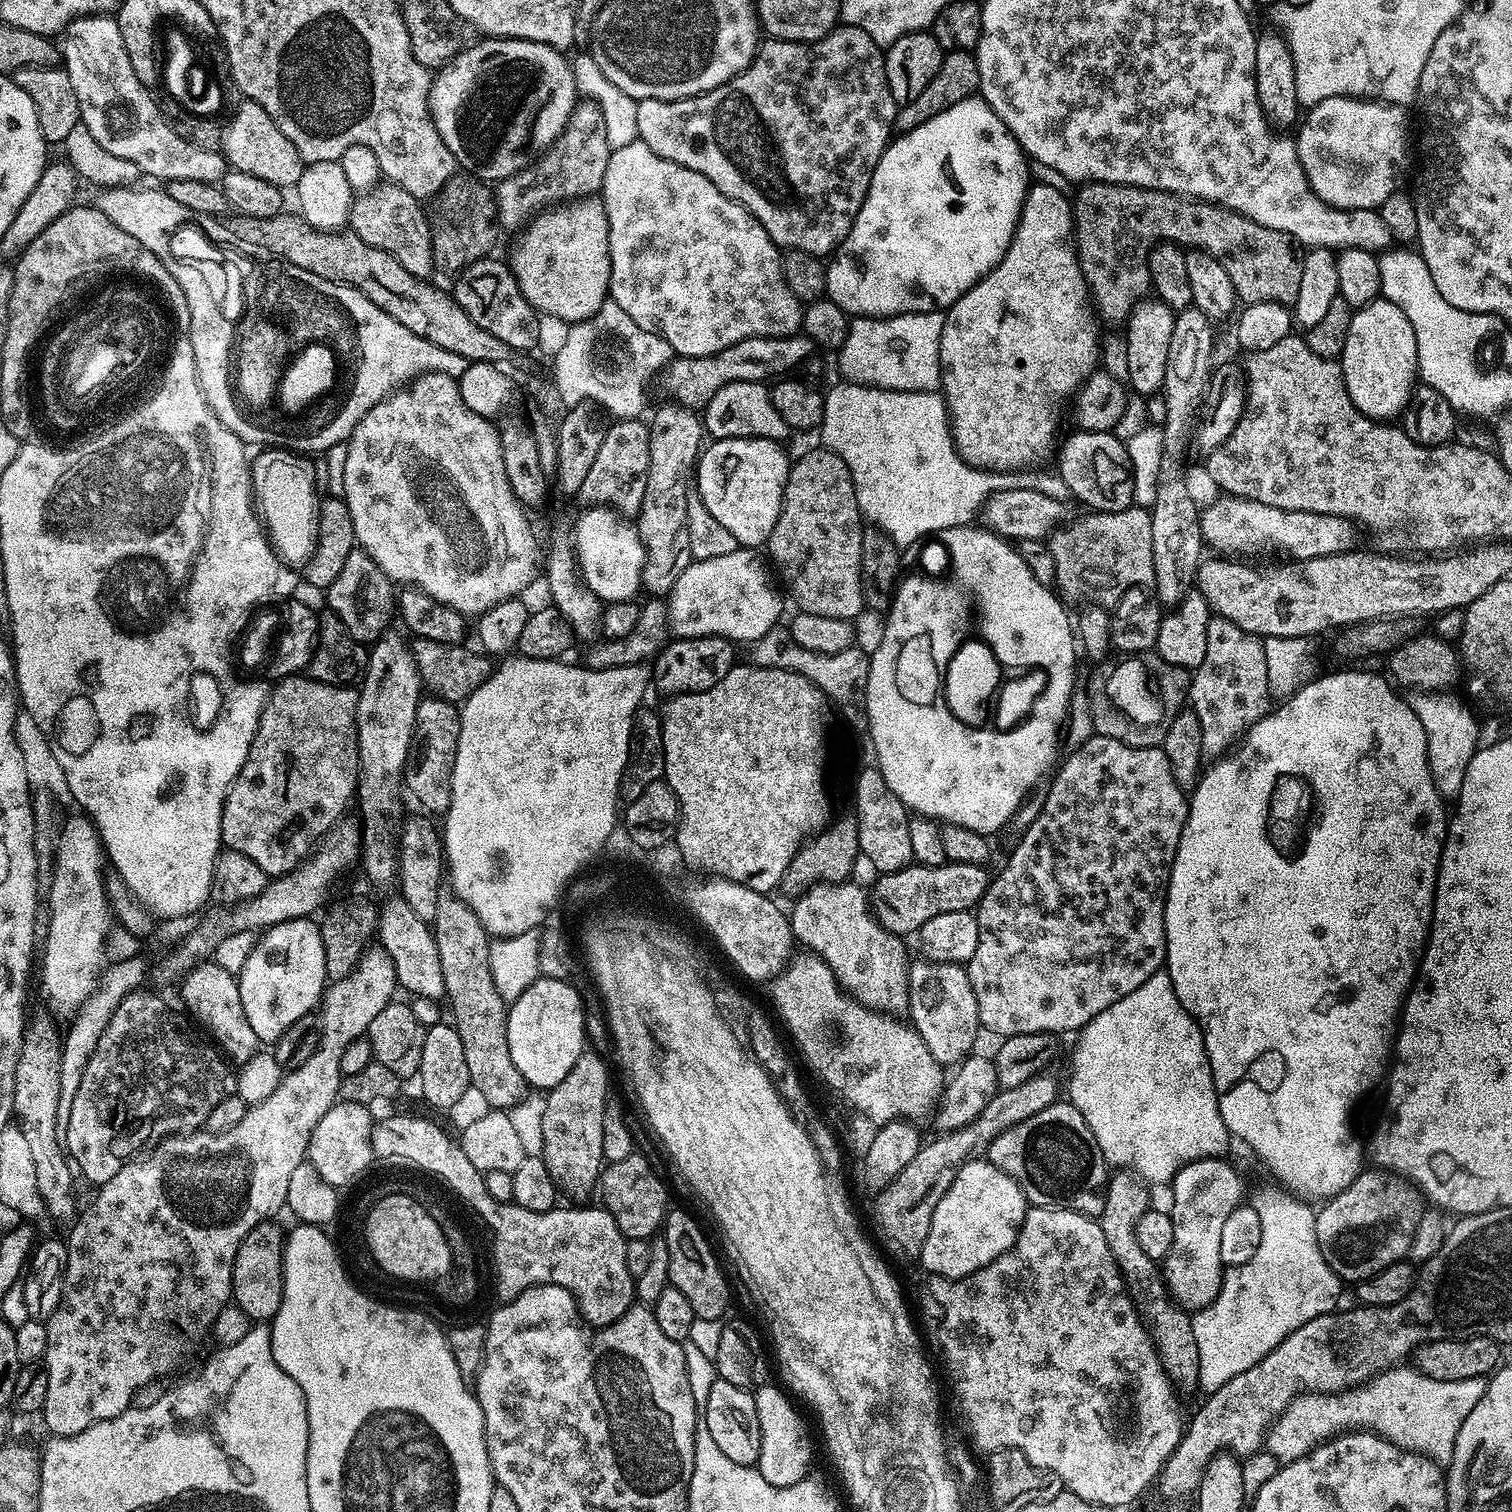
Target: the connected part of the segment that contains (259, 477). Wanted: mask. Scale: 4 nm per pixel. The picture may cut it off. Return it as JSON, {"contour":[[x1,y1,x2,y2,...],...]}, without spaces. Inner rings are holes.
{"contour":[[275,446,265,447,250,460,254,511,273,552,289,566,307,564,318,538,320,500,316,496,316,468,308,460,311,459,307,455]]}

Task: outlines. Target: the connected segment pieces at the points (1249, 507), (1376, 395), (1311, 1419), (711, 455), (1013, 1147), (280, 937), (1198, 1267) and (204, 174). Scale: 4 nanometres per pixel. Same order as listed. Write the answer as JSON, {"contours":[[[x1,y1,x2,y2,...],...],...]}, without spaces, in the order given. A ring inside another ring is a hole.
{"contours":[[[1243,496,1219,497,1207,509,1200,514,1200,534,1204,537,1204,543,1209,549,1217,548,1220,554,1236,554,1232,552,1256,552,1259,548,1281,548,1289,552,1293,561,1313,560,1319,556,1337,556,1340,552,1351,552,1357,547,1356,528,1347,516,1335,516,1334,514,1322,514,1321,512,1287,512,1274,506,1266,506,1257,500,1245,500]],[[1377,298,1364,307,1355,309,1350,322,1350,334,1346,334,1346,346,1338,357,1340,371,1346,382,1346,390,1354,402,1354,406,1363,416,1381,422,1391,421,1405,411,1408,401,1412,399,1414,385,1418,380,1418,346,1414,338,1414,326,1410,326,1410,318,1394,302]],[[1393,1366,1371,1380,1342,1392,1305,1391,1296,1394,1284,1408,1284,1413,1272,1421,1264,1437,1264,1448,1281,1465,1292,1464,1313,1452,1321,1444,1350,1432,1373,1432,1394,1446,1417,1452,1441,1466,1454,1458,1454,1442,1466,1414,1478,1406,1478,1398,1488,1385,1483,1376,1462,1378,1458,1382,1438,1382,1426,1378,1415,1367]],[[739,436,729,440,713,439,712,445,705,447,698,457,694,469,694,488,702,498,706,510,734,534,737,545,748,549,763,549,780,517,784,505,784,487,788,481,790,456,783,452,774,440,763,440,761,436]],[[1071,1102,1051,1104,1034,1118,1010,1126,994,1137,986,1152,988,1163,1018,1182,1031,1207,1065,1208,1093,1218,1102,1214,1110,1166,1098,1150,1090,1126,1086,1126,1086,1118]],[[304,917,267,929,250,950,238,979,242,1010,246,1010,254,1034,261,1042,276,1042,288,1028,307,1017,324,995,328,975,319,923]],[[1213,1158,1211,1160,1196,1160,1187,1164,1175,1176,1170,1185,1172,1191,1172,1208,1170,1215,1174,1222,1174,1242,1172,1249,1162,1261,1162,1275,1171,1299,1185,1310,1199,1310,1212,1304,1222,1279,1222,1265,1218,1254,1218,1234,1222,1234,1222,1226,1226,1218,1235,1208,1241,1207,1240,1180,1236,1172,1227,1164,1227,1159]],[[108,14,98,16,82,16,73,20,66,29,62,40,62,67,70,78,70,86,74,86,74,94,80,103,80,122,94,134,98,146,102,150,110,150,118,158,126,158,134,162,146,177,157,176,160,182,174,179,194,179,199,182,215,184,223,181,226,161,219,151,199,148,186,138,175,133,170,120,160,113,153,93,134,74,134,66,130,66,130,57,126,55,126,45,122,43,122,34,118,30,118,22]]]}

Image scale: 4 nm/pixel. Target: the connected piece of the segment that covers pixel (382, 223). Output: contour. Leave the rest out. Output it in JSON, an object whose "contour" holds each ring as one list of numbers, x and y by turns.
{"contour":[[380,182,353,199,347,223,364,242,378,250,386,250,386,254,402,262,410,274,428,278,434,272,432,230,429,217,425,209,424,212,420,209,420,204,421,201,402,190,402,186]]}

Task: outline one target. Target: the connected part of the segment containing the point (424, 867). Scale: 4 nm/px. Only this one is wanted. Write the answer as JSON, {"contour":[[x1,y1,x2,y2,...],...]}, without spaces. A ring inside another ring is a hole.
{"contour":[[424,814,412,816,403,821,398,832,398,885,399,895,418,914,418,918,432,922,438,914,438,894,446,876,446,857,444,841,441,833,431,824,429,817],[428,819,428,820,427,820],[408,820,408,821,407,821]]}

